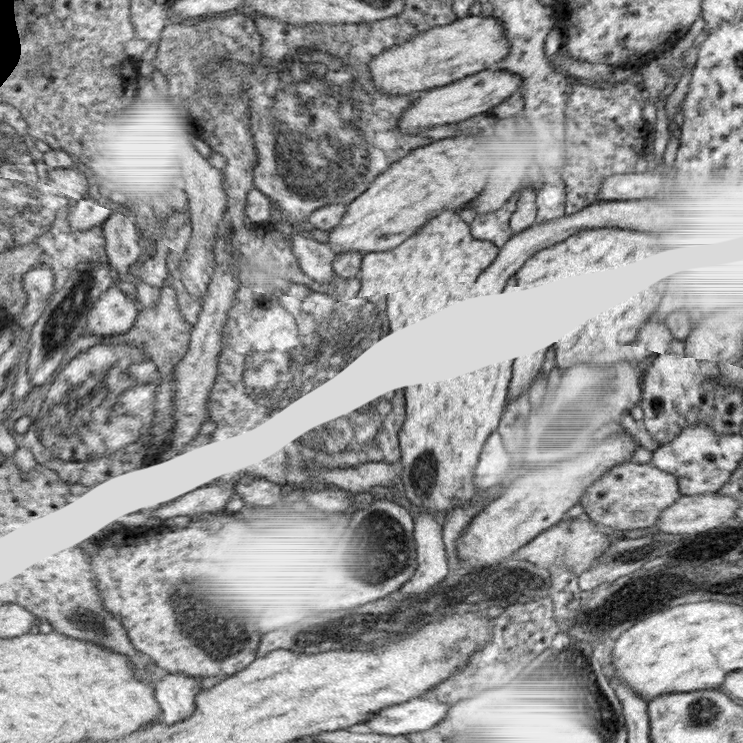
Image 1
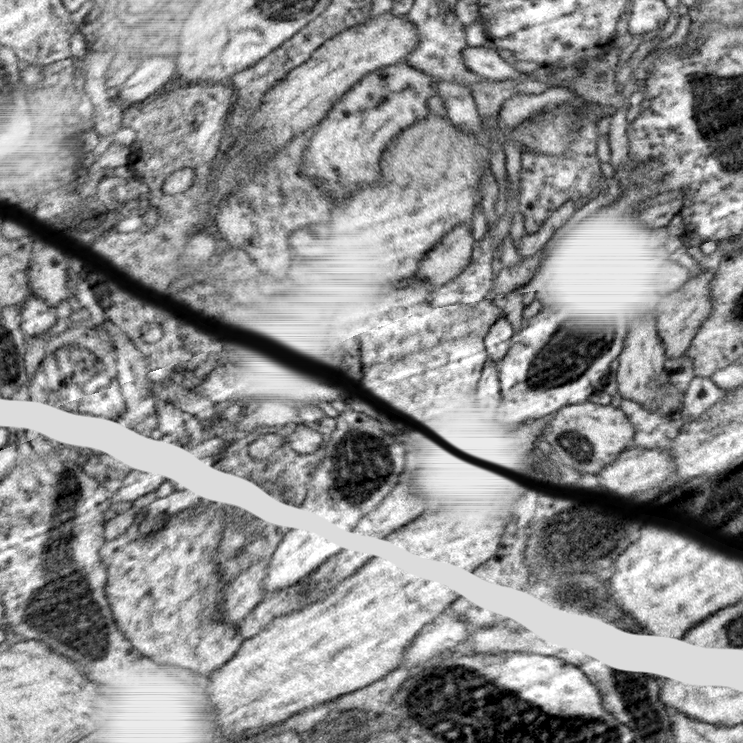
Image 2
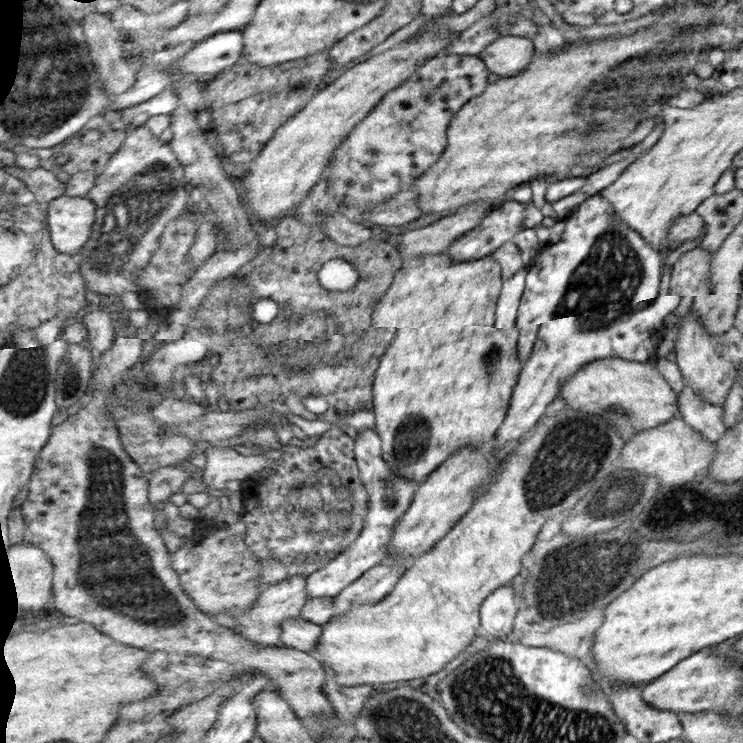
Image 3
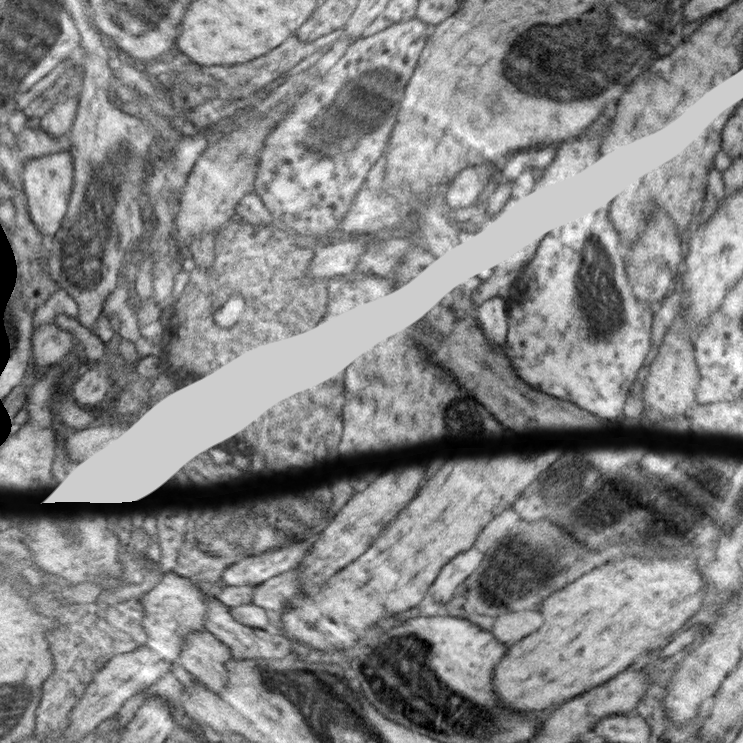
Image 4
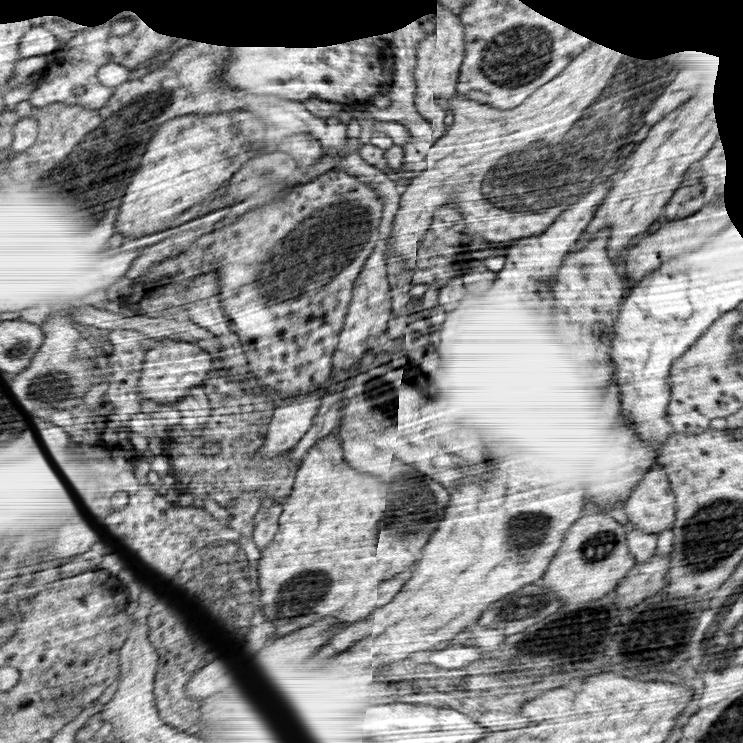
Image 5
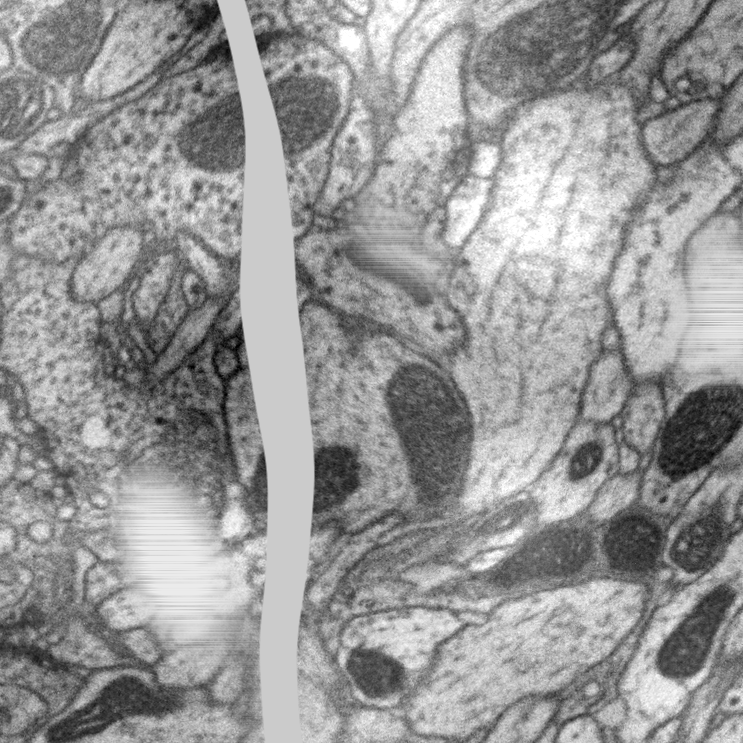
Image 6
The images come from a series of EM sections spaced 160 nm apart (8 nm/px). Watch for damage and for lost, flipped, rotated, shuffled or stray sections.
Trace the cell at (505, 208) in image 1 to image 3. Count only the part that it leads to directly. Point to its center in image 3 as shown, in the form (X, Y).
(500, 226)

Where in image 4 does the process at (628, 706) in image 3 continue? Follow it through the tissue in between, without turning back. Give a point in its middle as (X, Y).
(632, 731)

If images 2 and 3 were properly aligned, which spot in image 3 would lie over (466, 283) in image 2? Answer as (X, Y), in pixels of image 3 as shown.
(510, 221)

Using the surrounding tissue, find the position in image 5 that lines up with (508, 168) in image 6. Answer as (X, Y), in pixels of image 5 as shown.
(515, 264)

